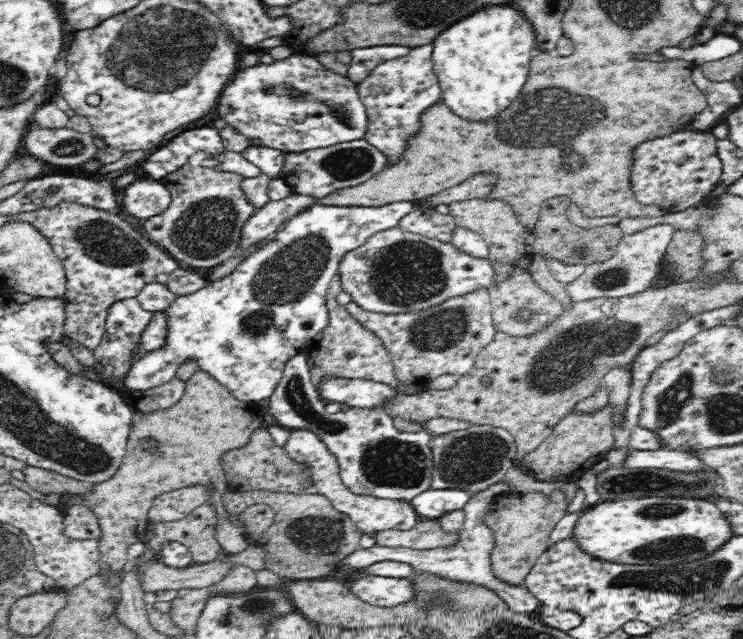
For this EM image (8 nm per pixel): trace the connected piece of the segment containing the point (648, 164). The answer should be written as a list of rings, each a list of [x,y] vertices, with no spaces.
[[[685,130],[647,140],[632,152],[630,186],[634,197],[645,205],[680,212],[695,207],[721,182],[722,161],[716,151],[717,138],[707,131]]]

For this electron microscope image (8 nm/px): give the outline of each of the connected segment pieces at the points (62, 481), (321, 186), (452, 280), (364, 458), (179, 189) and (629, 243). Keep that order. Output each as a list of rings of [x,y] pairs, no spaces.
[[[26,465],[21,471],[24,473],[25,481],[28,482],[29,486],[42,494],[51,492],[62,495],[68,493],[88,494],[94,488],[92,483],[82,482],[81,480],[58,474],[58,472],[44,470],[35,466]]]
[[[366,139],[315,148],[304,152],[283,152],[284,165],[280,173],[291,193],[322,198],[335,190],[350,188],[366,182],[376,173],[384,170],[387,156],[372,146]]]
[[[390,228],[374,234],[366,242],[346,254],[339,265],[342,291],[352,297],[352,302],[373,313],[406,314],[447,302],[450,298],[465,296],[481,289],[492,289],[497,277],[487,259],[478,259],[453,246],[452,243],[426,238],[400,228]]]
[[[303,352],[286,363],[275,389],[264,413],[276,418],[280,426],[308,430],[320,437],[340,463],[342,482],[354,494],[410,502],[431,488],[433,454],[429,444],[434,436],[428,430],[400,432],[384,409],[350,407],[334,414],[326,412],[326,402],[311,384],[307,356]]]
[[[188,162],[161,178],[161,183],[170,191],[170,206],[162,212],[143,220],[149,239],[163,247],[174,260],[188,264],[190,268],[212,268],[236,256],[242,228],[257,208],[244,196],[240,184],[241,174],[220,172],[214,168]]]
[[[658,224],[634,234],[624,234],[612,257],[604,262],[594,262],[585,266],[585,272],[568,284],[567,292],[570,299],[575,303],[602,298],[633,297],[651,289],[652,282],[659,277],[662,270],[664,254],[674,232],[671,224]]]

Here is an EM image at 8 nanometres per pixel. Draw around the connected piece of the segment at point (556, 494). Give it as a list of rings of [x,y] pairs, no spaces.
[[[556,489],[552,494],[538,491],[529,493],[506,492],[495,496],[483,516],[483,523],[493,531],[494,546],[490,553],[494,576],[508,585],[523,585],[538,557],[549,547],[554,526],[566,514],[564,492]]]

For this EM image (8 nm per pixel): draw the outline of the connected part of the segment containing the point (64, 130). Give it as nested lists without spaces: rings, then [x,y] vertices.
[[[68,126],[54,129],[30,127],[25,133],[23,144],[30,156],[59,167],[79,167],[94,159],[99,149],[91,133],[81,133]]]

